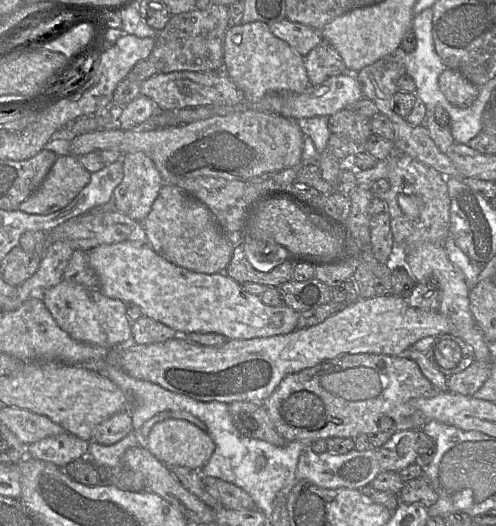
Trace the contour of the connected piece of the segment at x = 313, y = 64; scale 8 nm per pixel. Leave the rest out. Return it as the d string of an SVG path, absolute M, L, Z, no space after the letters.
M322 40L304 57L304 64L311 85L319 85L332 76L347 72L342 57L327 40Z

